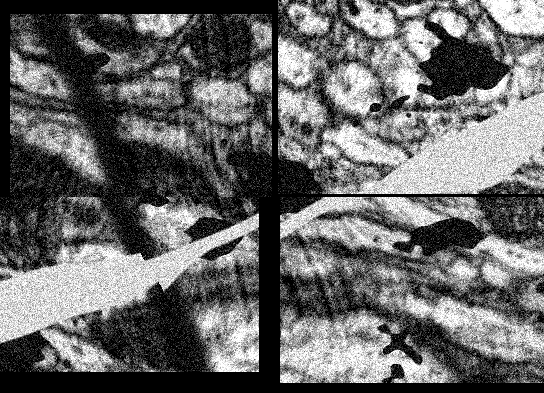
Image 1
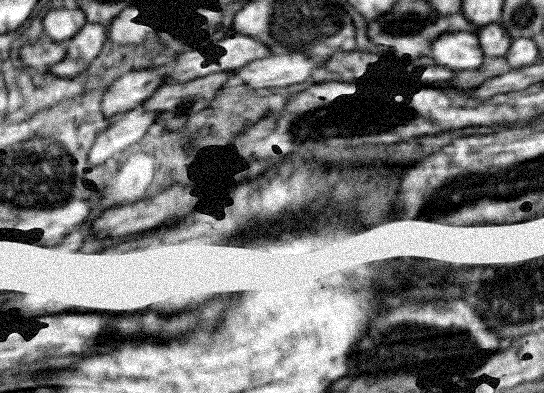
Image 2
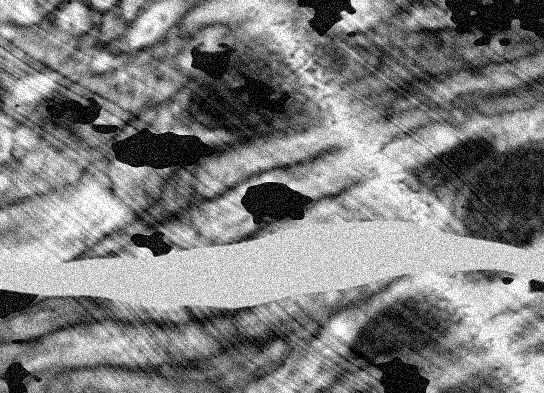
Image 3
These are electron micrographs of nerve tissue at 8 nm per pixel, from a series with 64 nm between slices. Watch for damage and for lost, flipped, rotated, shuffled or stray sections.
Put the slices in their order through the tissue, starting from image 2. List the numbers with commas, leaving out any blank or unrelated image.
2, 1, 3

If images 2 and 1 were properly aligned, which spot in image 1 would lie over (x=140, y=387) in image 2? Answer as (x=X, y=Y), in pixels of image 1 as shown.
(x=405, y=361)

